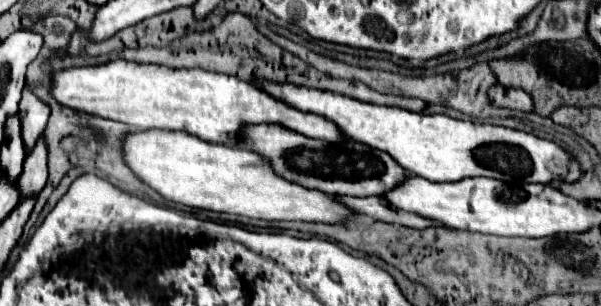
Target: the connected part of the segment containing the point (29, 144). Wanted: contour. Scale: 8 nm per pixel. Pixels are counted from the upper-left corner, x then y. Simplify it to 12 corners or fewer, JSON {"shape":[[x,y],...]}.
{"shape":[[29,90],[19,104],[21,138],[33,150],[43,134],[49,106]]}

